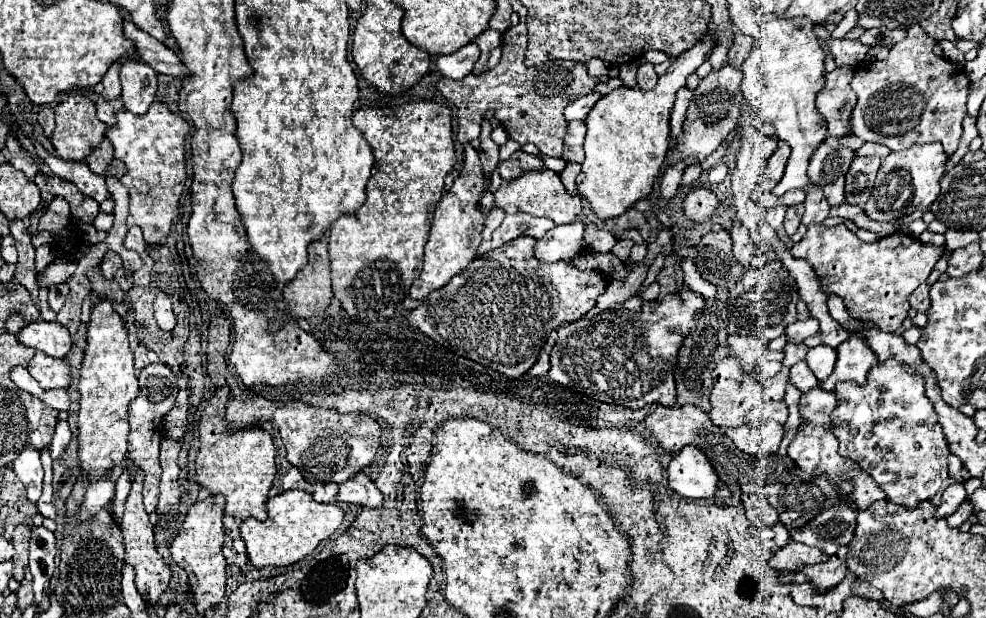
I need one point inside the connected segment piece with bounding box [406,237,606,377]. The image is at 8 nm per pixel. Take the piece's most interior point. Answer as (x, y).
(499, 311)

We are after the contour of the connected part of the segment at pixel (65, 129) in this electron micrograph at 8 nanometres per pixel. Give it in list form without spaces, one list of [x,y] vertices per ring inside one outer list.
[[[70,95],[66,101],[62,101],[54,109],[54,113],[56,113],[56,129],[54,129],[52,137],[50,137],[50,141],[54,143],[58,157],[62,157],[66,161],[82,161],[104,139],[104,133],[106,133],[108,127],[102,121],[98,121],[96,105],[88,97]]]

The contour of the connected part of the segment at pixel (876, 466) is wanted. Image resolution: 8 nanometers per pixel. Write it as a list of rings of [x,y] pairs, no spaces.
[[[888,359],[886,363],[878,363],[870,369],[866,377],[866,387],[858,387],[858,383],[838,383],[834,387],[836,393],[836,409],[832,415],[834,435],[840,443],[840,455],[858,463],[862,471],[866,471],[886,493],[886,499],[904,505],[908,509],[918,507],[918,503],[932,499],[942,481],[948,477],[948,443],[942,435],[942,425],[938,423],[938,413],[930,399],[926,399],[926,381],[920,375],[914,375],[910,367],[902,367],[902,363],[894,363]]]

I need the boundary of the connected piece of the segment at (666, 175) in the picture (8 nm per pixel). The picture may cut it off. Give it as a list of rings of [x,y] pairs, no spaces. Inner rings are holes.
[[[676,163],[676,167],[666,167],[666,171],[660,177],[660,195],[662,195],[662,199],[670,199],[670,197],[676,195],[676,189],[680,185],[684,169],[686,169],[684,163]]]

